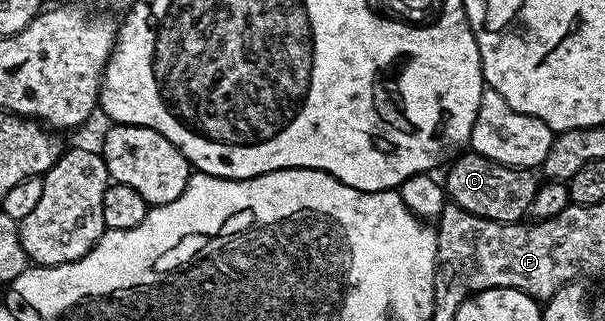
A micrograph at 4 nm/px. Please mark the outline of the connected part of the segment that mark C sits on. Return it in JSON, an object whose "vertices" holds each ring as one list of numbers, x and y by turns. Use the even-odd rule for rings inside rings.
{"vertices":[[465,154,451,165,450,172,444,178,445,194,449,202,462,211,497,223,525,220,540,186,539,180,534,180,535,172,524,167,500,165,483,155]]}

